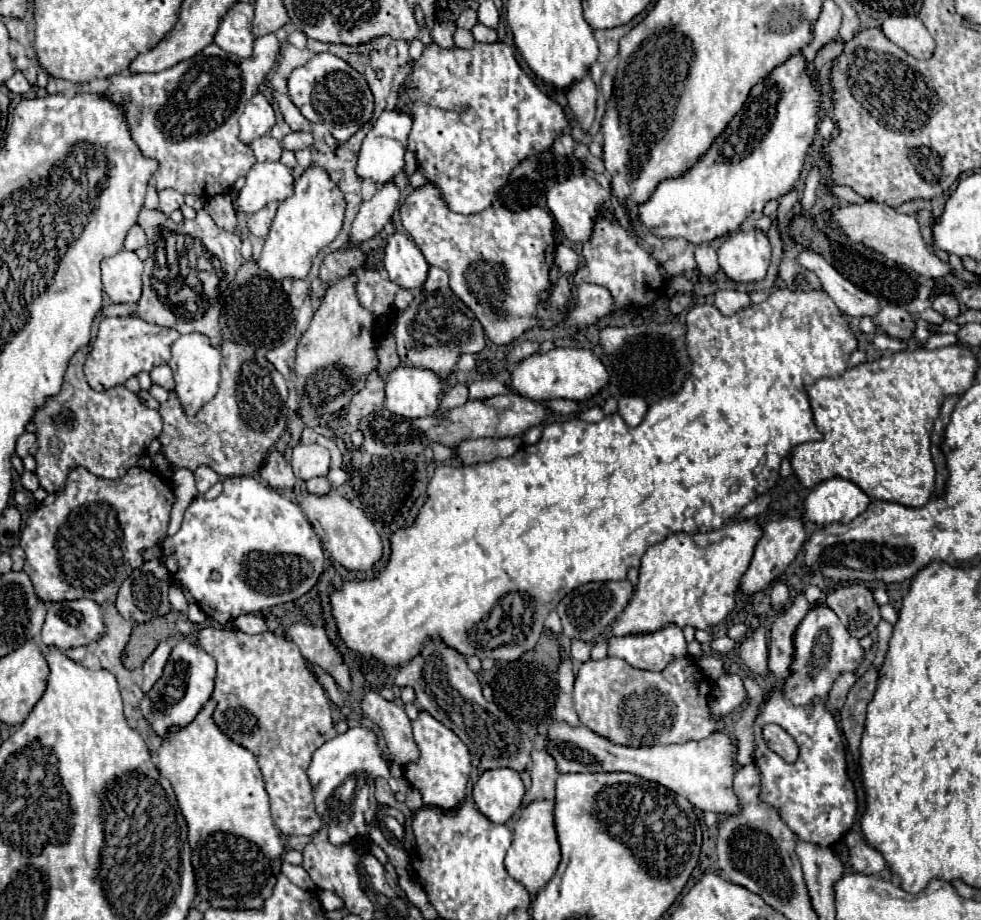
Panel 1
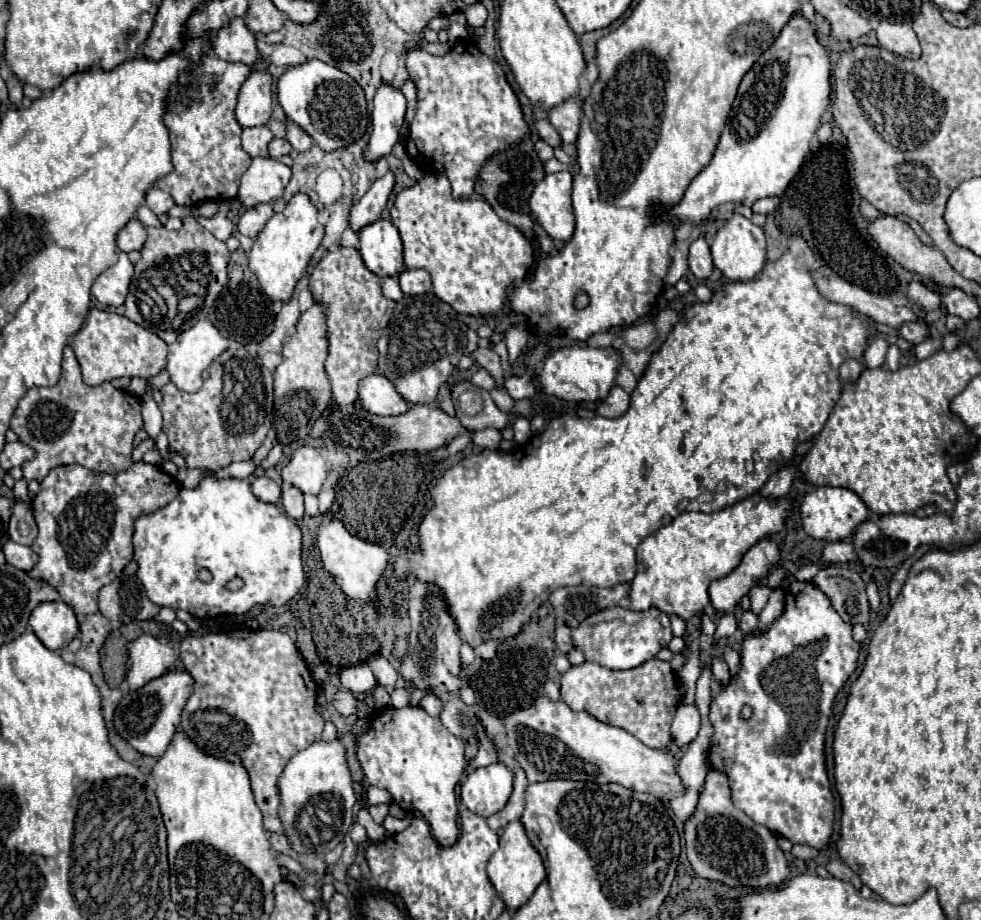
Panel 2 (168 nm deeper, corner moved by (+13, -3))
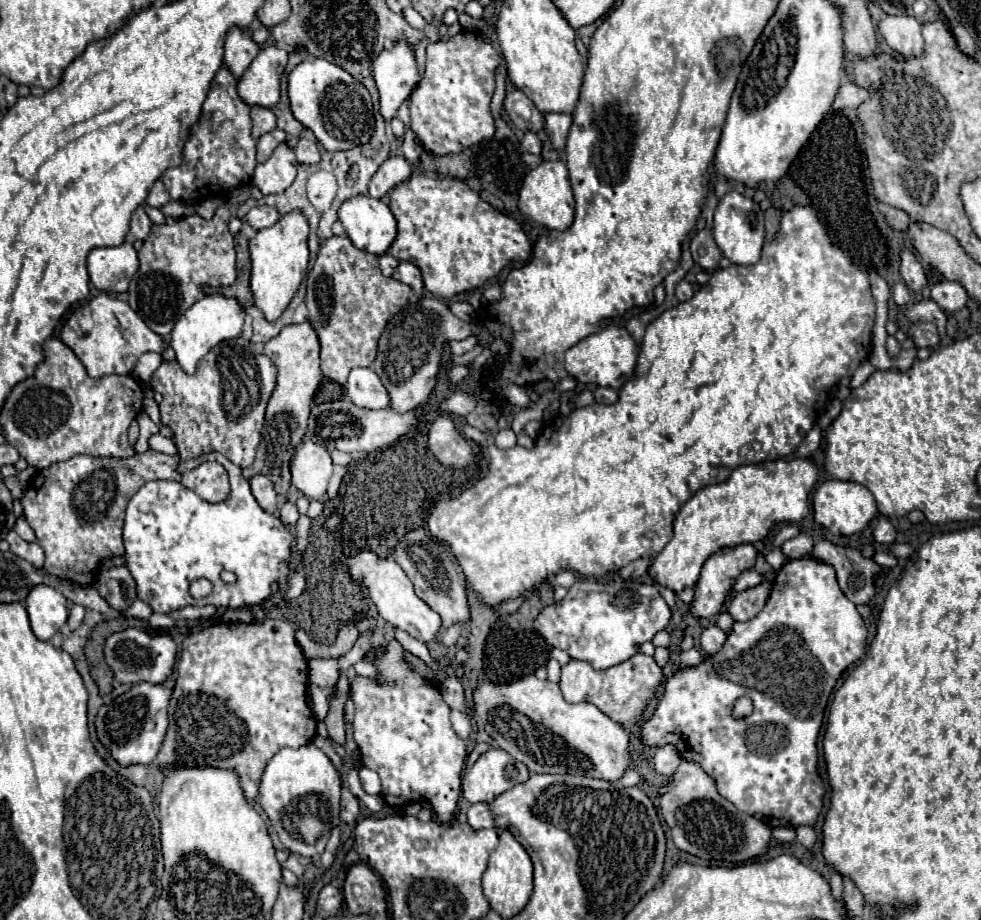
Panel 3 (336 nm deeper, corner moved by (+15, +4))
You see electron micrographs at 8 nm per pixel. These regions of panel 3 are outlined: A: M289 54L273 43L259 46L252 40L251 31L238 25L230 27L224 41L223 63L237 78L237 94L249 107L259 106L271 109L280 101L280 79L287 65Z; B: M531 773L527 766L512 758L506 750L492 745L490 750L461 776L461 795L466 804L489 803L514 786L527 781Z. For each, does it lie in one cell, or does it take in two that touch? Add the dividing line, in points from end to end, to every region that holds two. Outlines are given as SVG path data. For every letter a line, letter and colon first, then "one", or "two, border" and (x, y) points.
A: two, border (261, 46), (250, 63), (237, 79)
B: one

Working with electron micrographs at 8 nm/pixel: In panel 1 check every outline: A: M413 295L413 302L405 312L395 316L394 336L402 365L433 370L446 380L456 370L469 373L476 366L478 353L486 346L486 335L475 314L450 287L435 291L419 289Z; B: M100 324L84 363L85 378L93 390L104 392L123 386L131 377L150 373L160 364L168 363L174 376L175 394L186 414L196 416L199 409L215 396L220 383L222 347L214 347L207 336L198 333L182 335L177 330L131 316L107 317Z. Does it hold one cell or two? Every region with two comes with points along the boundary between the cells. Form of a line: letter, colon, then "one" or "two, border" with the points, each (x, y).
A: two, border (476, 356), (464, 353), (456, 361), (455, 370)
B: two, border (182, 335), (171, 345), (171, 355), (168, 363)

